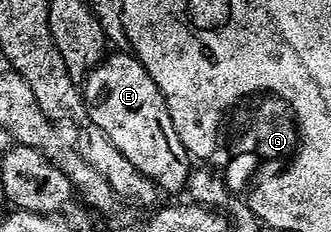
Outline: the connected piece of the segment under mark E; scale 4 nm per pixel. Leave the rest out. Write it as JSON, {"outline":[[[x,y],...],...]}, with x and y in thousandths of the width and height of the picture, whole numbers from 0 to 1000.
{"outline":[[[381,224],[326,237],[260,332],[251,409],[269,504],[335,595],[372,681],[465,776],[489,832],[550,823],[571,784],[574,664],[529,560],[498,409],[468,371],[468,336],[444,319],[411,237]]]}

